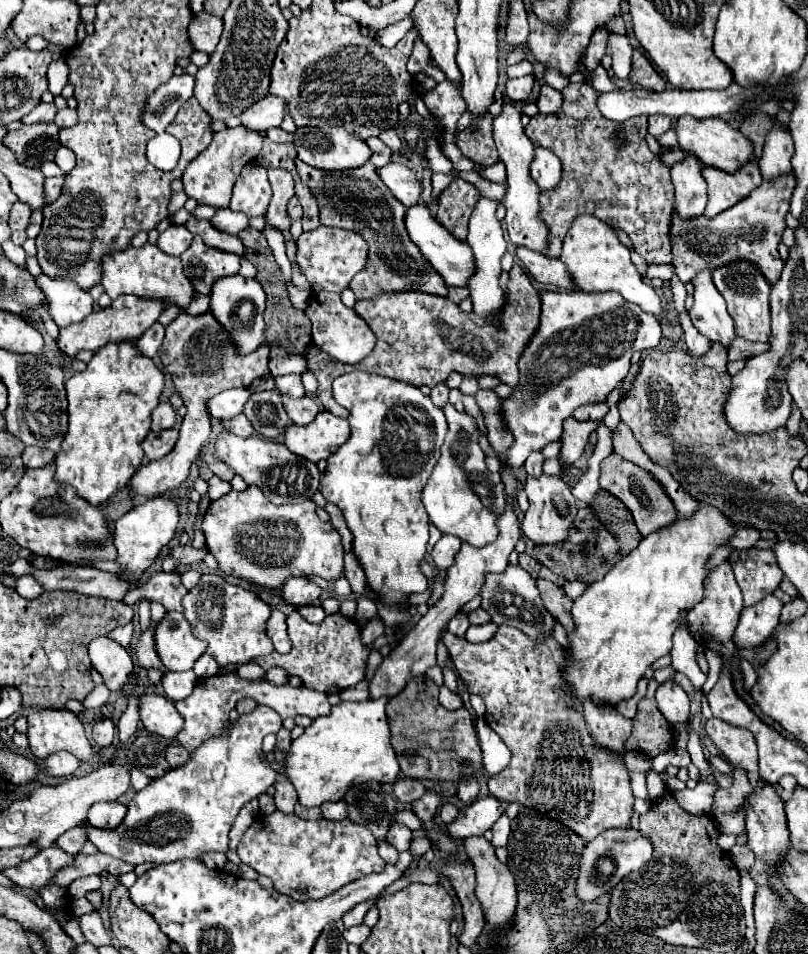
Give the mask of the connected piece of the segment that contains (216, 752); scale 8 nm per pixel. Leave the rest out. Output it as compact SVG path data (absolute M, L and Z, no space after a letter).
M257 707L249 715L241 715L229 733L209 739L191 753L183 767L167 771L161 779L153 779L149 787L139 791L129 803L121 827L101 831L83 823L89 841L105 855L139 865L139 863L171 863L179 859L199 859L203 851L227 851L229 831L239 809L251 799L265 793L277 773L269 763L259 759L261 741L267 733L281 729L281 717L269 707Z

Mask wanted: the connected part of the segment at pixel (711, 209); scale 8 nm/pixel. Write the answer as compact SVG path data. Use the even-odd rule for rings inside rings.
M755 161L745 163L745 167L739 167L735 173L725 173L715 167L703 167L703 179L709 193L705 209L707 219L713 219L721 211L737 205L763 181L759 165Z

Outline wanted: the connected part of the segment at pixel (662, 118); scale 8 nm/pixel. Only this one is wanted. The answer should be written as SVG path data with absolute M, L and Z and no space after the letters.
M653 115L653 117L649 117L649 133L655 135L655 137L663 135L671 127L673 127L673 121L667 115Z

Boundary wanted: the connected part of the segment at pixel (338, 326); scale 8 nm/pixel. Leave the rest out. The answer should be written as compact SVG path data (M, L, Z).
M327 291L317 293L311 299L311 309L307 311L307 317L313 323L313 343L343 363L349 363L349 365L359 363L375 347L375 335L371 327L353 309L345 307L339 295L333 295Z

